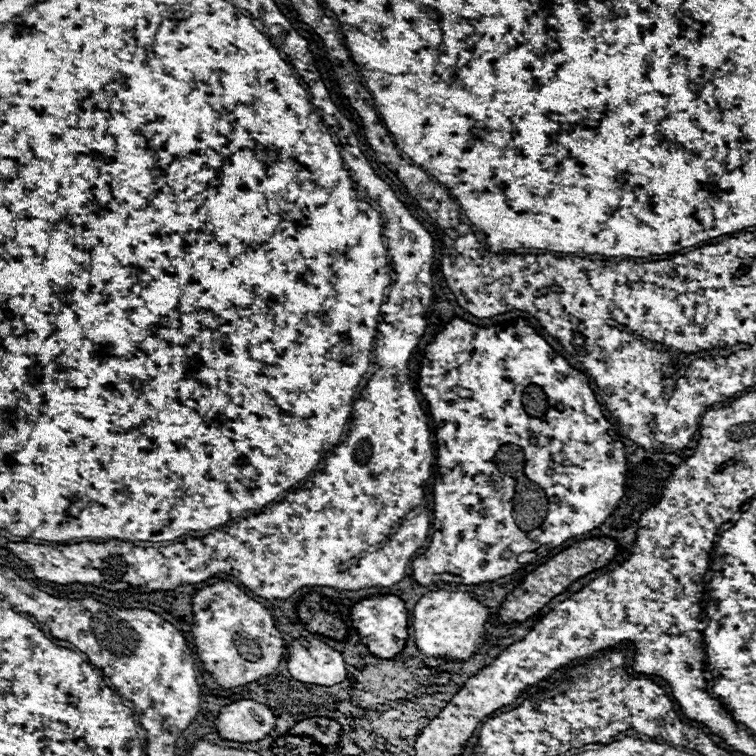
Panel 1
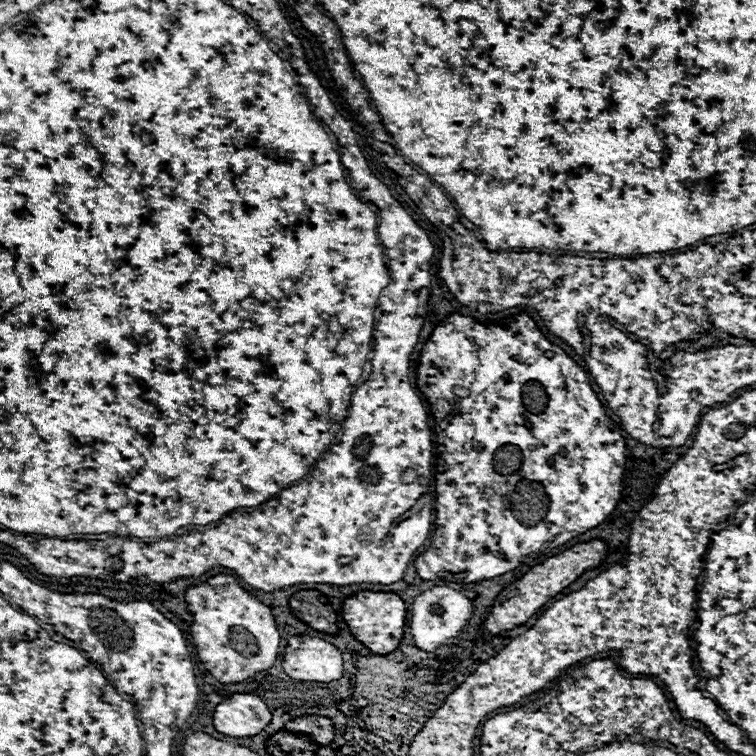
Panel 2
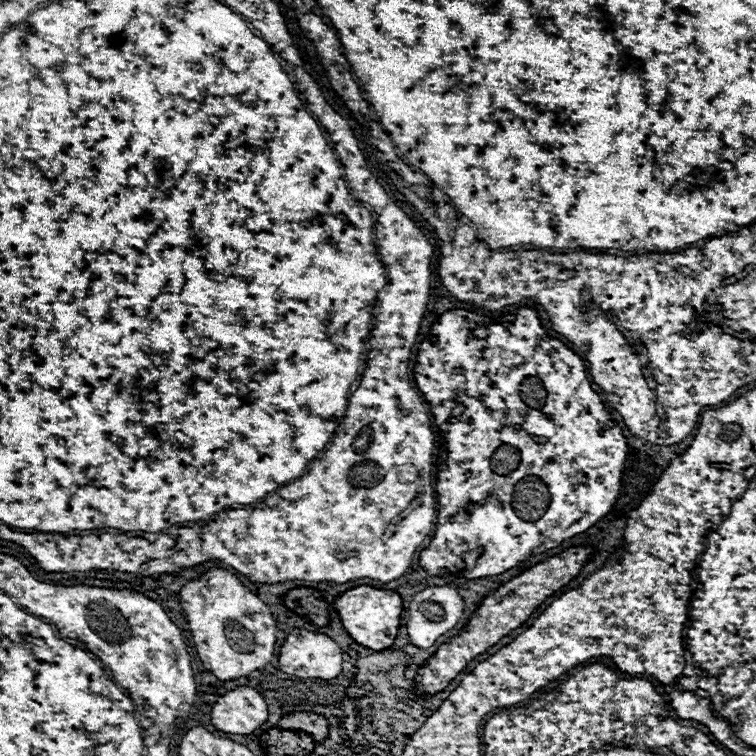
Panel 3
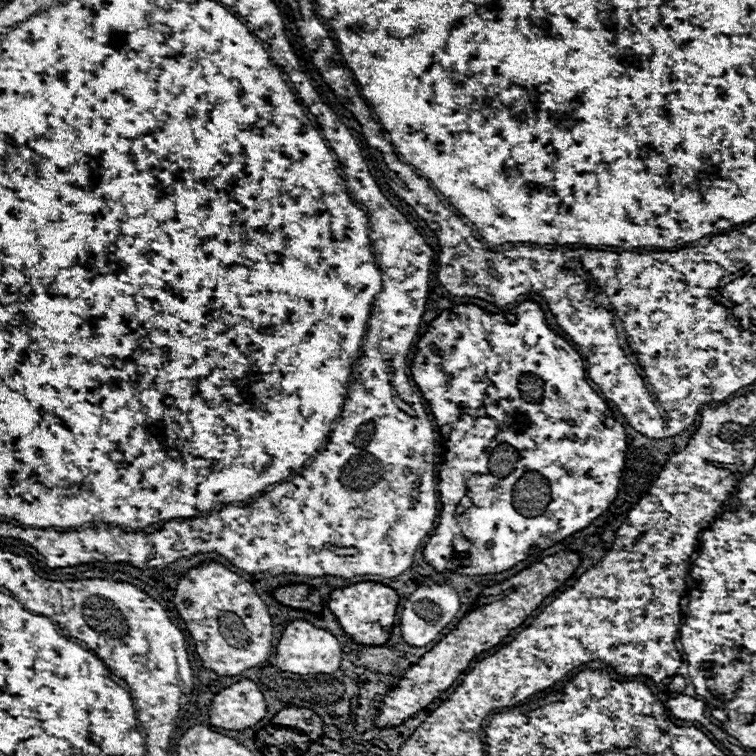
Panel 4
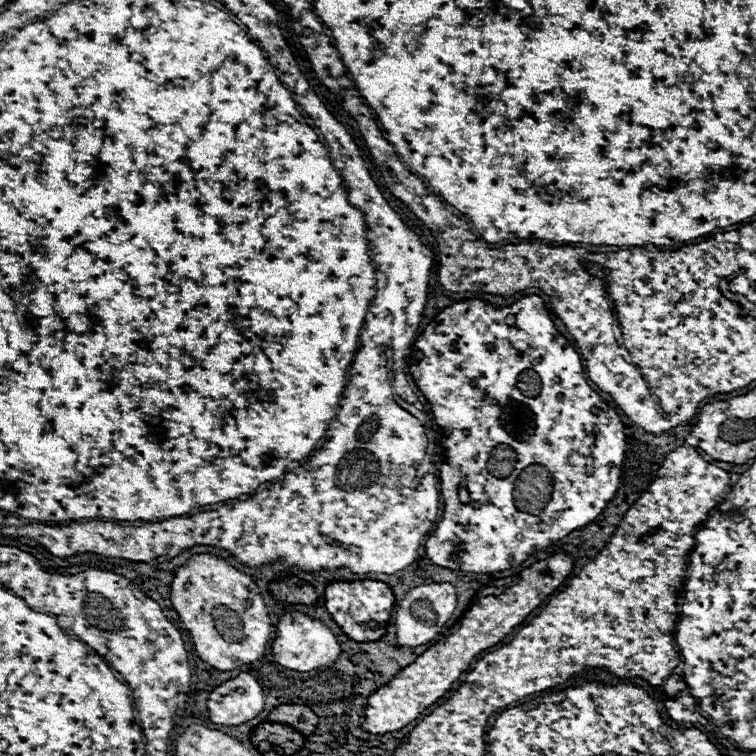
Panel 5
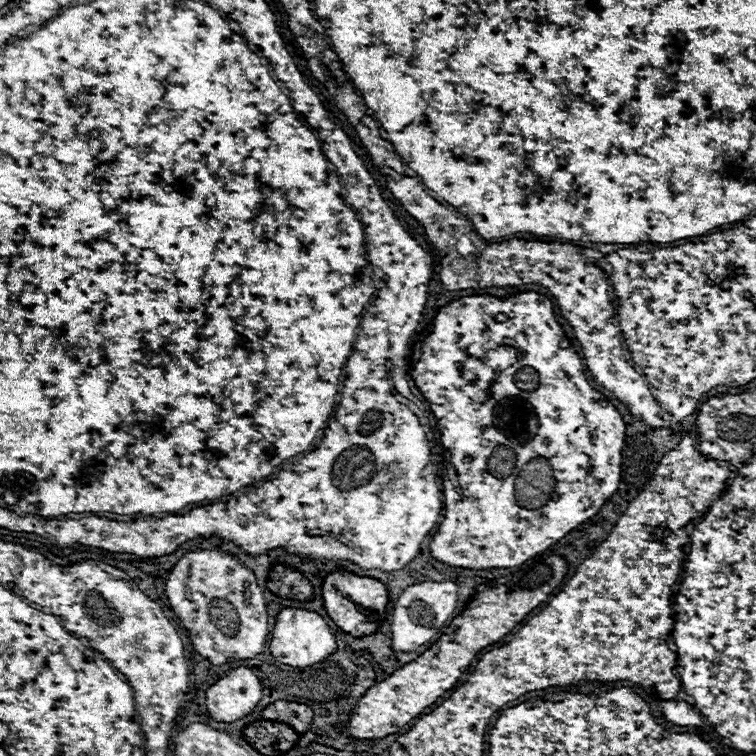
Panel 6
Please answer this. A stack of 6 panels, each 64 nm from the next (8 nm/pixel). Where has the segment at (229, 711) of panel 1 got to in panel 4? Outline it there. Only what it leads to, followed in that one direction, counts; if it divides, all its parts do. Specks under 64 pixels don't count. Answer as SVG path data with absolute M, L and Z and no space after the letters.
M242 678L240 682L222 688L214 696L208 714L214 726L226 730L244 730L264 718L266 702L258 684Z

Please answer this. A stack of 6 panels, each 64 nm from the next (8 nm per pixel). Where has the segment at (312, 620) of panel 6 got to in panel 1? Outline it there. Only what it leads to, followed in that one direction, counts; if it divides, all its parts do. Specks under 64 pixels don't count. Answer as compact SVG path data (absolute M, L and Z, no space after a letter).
M296 638L288 648L288 672L294 680L334 686L346 678L342 654L320 640Z

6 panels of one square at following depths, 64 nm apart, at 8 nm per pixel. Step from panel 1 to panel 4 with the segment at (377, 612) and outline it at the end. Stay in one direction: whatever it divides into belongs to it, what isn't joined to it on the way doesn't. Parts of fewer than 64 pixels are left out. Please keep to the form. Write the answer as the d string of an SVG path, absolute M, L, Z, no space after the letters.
M358 582L346 588L336 588L330 592L328 608L336 616L342 630L358 644L378 646L384 644L390 638L392 626L394 626L394 614L398 608L398 594L396 590L380 584L380 582Z

